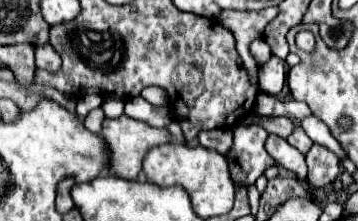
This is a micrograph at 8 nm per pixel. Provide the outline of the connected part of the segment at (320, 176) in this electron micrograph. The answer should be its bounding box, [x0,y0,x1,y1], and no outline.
[307,144,339,188]

